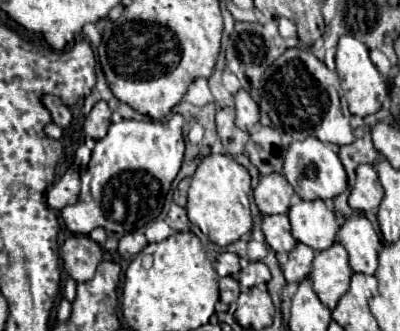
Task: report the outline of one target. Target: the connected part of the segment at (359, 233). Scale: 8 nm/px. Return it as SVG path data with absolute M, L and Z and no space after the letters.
M353 216L345 220L337 234L337 242L347 250L353 272L375 274L381 240L365 216Z

